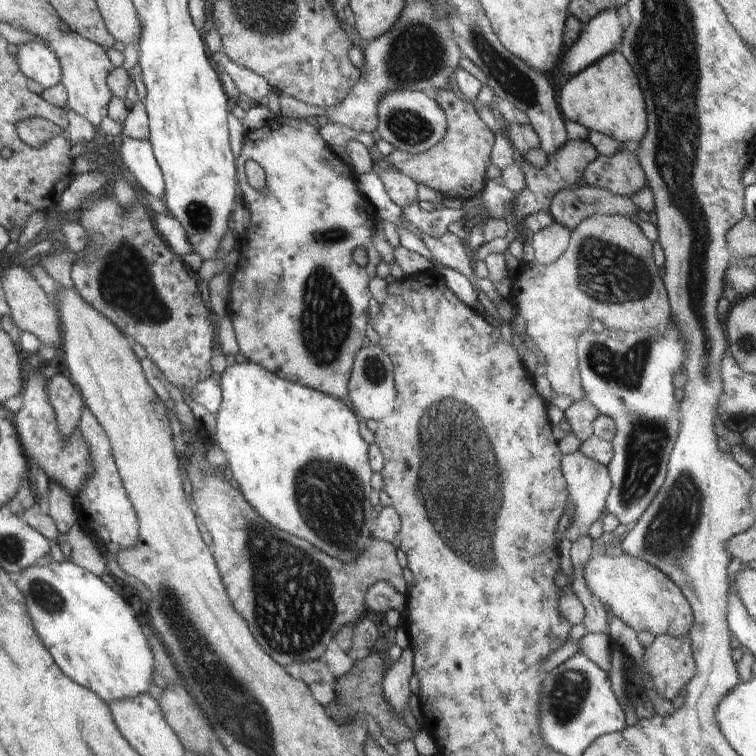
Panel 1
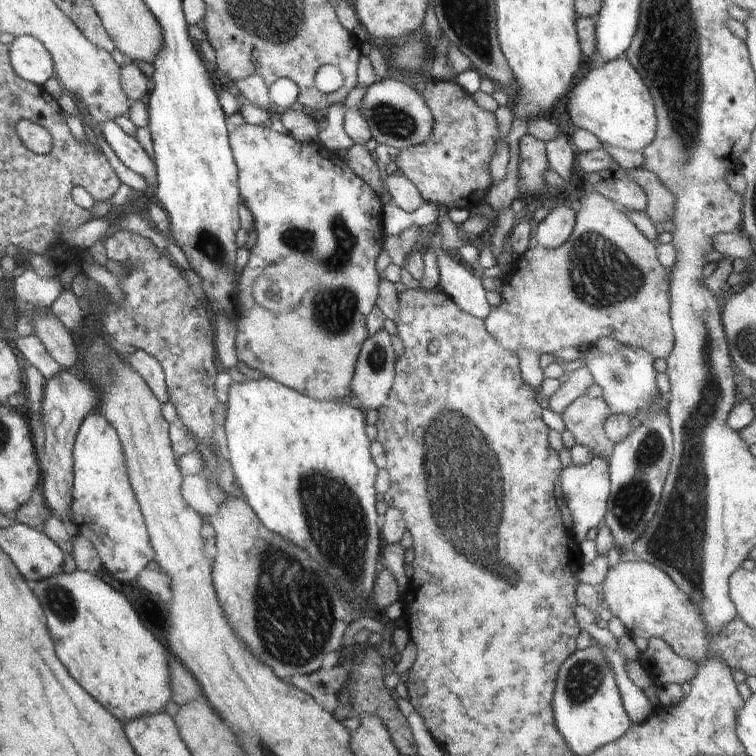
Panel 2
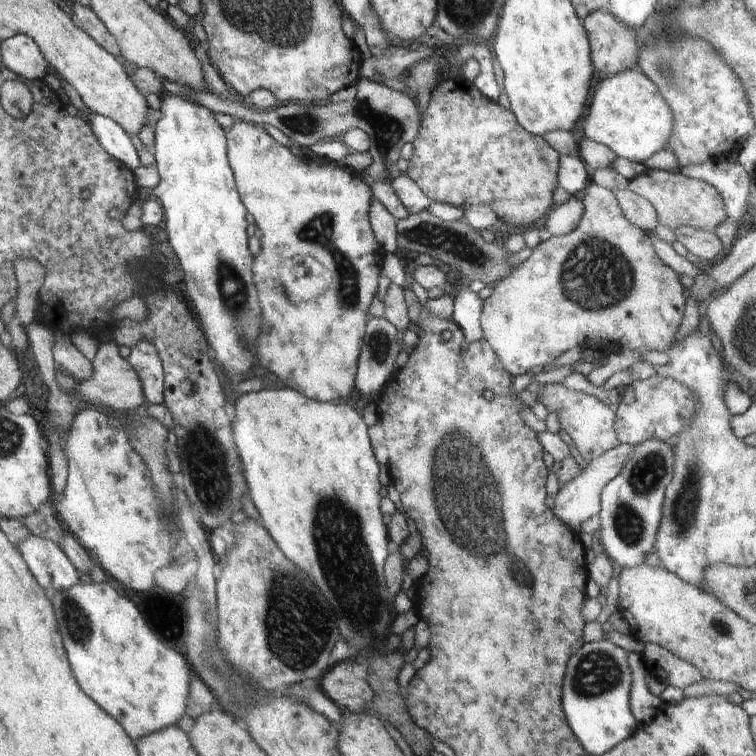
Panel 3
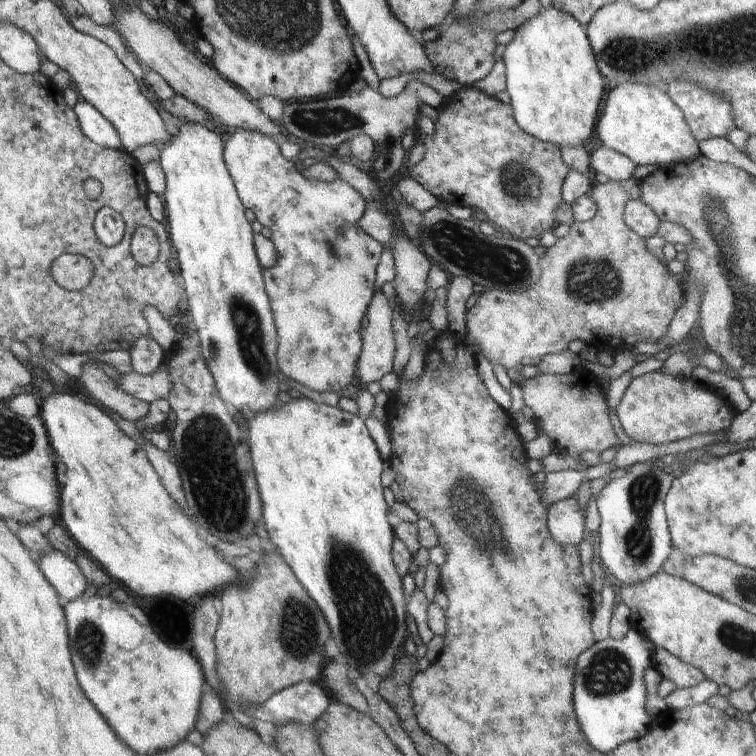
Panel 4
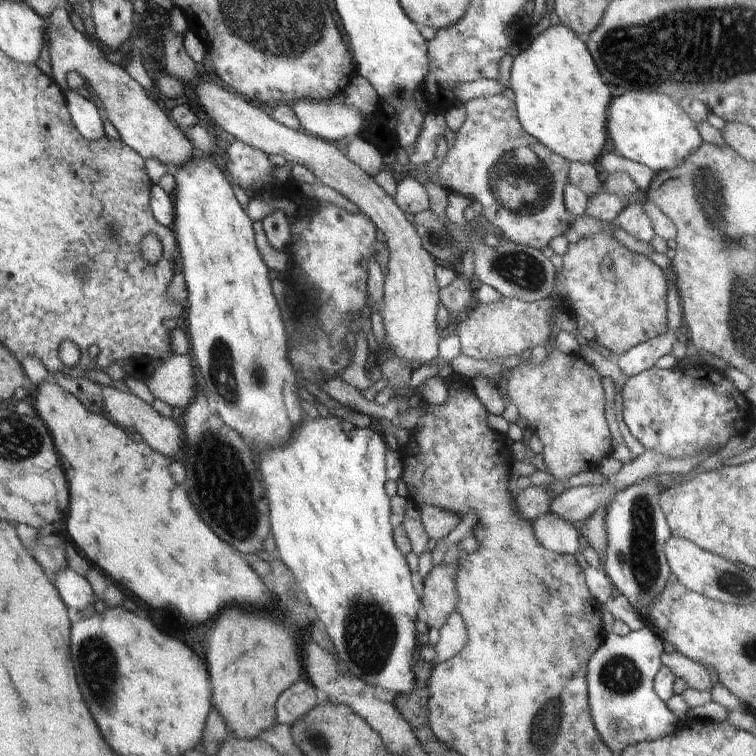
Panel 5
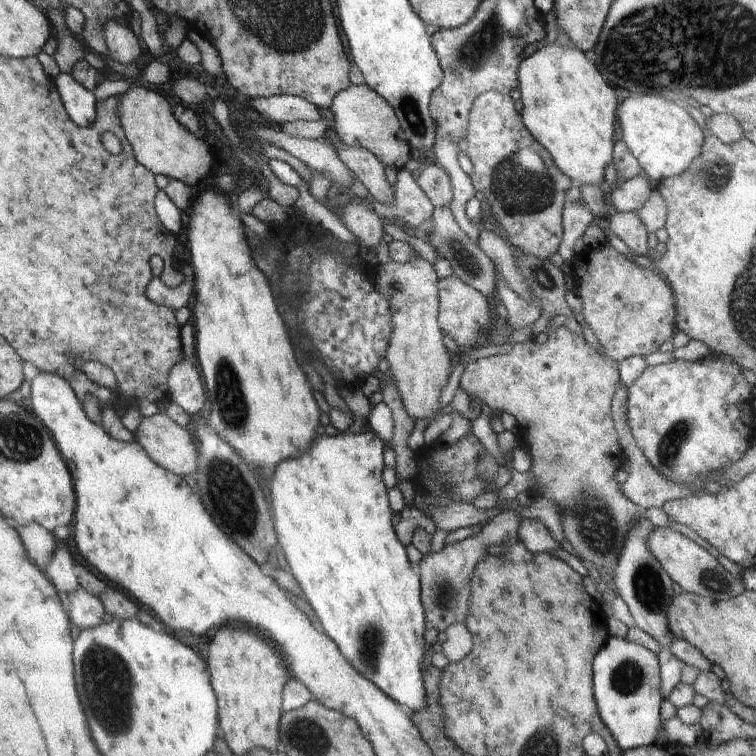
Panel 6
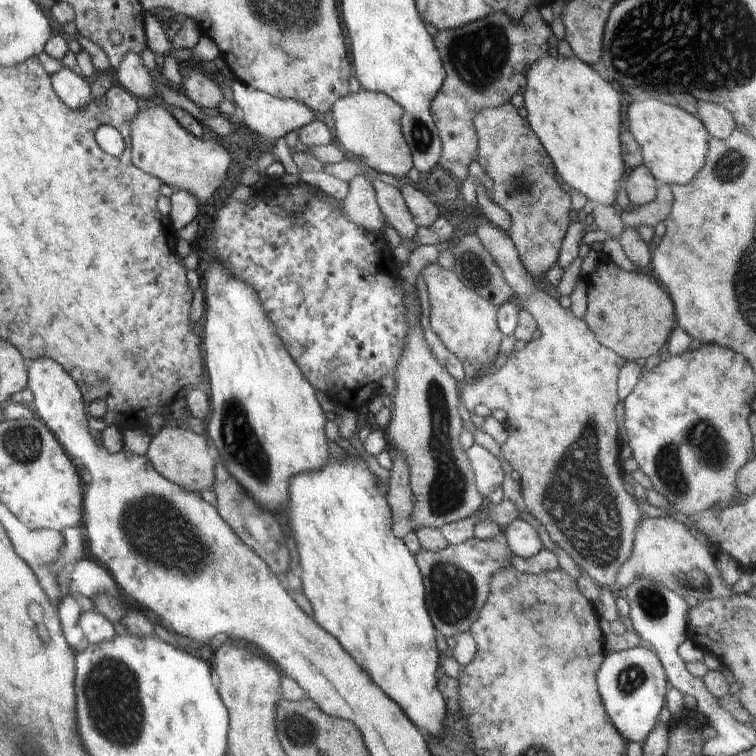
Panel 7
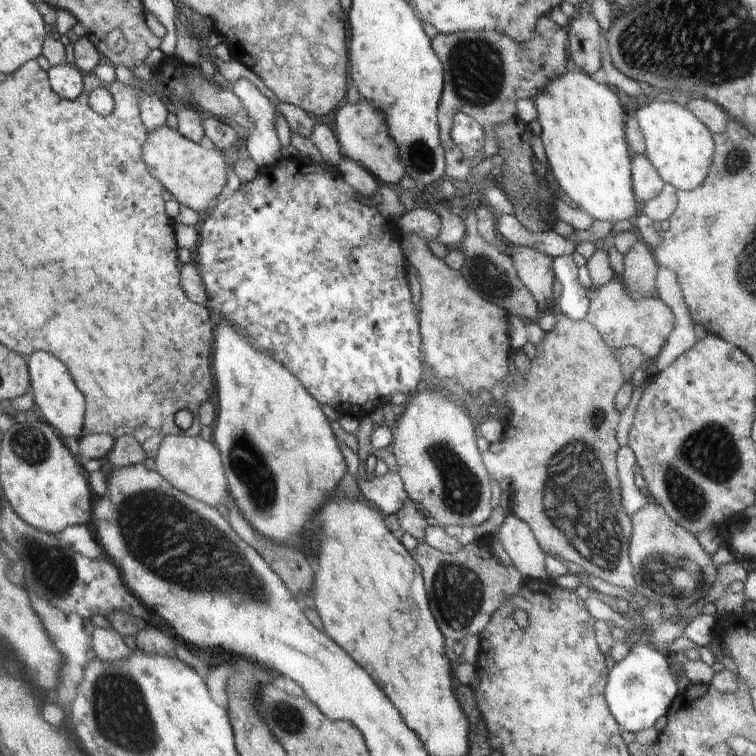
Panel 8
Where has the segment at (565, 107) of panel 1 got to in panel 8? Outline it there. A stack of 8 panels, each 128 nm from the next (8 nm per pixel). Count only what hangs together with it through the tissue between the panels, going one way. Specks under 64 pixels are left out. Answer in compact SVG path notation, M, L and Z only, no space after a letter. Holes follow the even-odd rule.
M638 101L634 115L644 134L645 155L665 183L686 192L698 188L714 160L713 134L688 108L674 101Z

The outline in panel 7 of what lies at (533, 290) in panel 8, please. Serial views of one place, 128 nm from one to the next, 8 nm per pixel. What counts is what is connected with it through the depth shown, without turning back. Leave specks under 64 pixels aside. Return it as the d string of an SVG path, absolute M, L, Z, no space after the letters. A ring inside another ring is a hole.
M512 103L478 112L474 128L478 136L477 161L494 182L489 192L491 200L510 216L507 235L526 272L540 286L545 282L546 272L557 263L564 234L573 219L570 194L560 187L550 156Z

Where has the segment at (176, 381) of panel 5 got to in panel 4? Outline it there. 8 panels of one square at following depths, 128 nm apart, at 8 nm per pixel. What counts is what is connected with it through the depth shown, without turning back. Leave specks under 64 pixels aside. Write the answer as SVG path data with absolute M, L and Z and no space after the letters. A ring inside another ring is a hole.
M162 362L160 368L156 368L152 374L136 374L134 369L130 374L120 376L118 388L134 398L140 398L143 402L150 404L154 400L168 400L172 390L172 380L168 374L168 366Z

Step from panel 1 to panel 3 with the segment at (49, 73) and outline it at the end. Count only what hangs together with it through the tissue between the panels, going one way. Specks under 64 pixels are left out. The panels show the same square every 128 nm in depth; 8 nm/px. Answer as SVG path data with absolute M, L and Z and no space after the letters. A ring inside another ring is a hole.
M21 33L1 44L2 64L15 73L21 80L40 81L46 77L46 60L36 42Z

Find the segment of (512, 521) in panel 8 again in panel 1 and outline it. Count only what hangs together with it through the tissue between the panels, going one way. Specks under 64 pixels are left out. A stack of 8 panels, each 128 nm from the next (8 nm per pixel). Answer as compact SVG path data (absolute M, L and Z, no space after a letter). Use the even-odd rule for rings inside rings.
M580 450L562 456L561 472L567 485L567 492L572 496L575 505L575 518L565 532L568 540L574 543L580 536L588 535L591 525L606 514L604 508L611 490L611 479L606 467L586 457Z

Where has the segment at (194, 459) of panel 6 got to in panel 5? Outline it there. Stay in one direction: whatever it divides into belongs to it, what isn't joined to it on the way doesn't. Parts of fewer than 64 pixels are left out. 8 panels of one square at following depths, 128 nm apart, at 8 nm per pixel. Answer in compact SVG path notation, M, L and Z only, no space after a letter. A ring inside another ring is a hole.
M101 386L101 396L103 399L103 406L105 407L105 414L109 416L112 422L115 422L120 427L134 427L136 431L142 435L143 440L157 452L170 459L174 458L179 452L181 445L181 426L176 419L161 418L158 412L137 398L132 392L122 392L118 388L111 388L110 386Z

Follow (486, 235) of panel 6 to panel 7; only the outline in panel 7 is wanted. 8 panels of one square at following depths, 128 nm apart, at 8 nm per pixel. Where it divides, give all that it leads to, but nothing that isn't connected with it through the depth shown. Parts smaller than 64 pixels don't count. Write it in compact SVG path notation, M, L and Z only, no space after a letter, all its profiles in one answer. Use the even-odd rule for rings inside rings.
M482 219L475 234L502 268L504 280L514 292L514 303L536 320L541 338L531 340L523 350L513 349L498 370L484 372L471 382L466 380L459 386L462 389L461 402L470 412L504 410L508 438L500 446L500 452L512 470L520 475L526 510L546 529L558 548L562 548L579 569L590 576L588 578L602 587L609 587L616 584L616 574L629 560L636 528L644 517L624 486L622 462L618 458L621 441L616 422L617 382L627 361L600 344L584 320L576 317L570 309L562 308L557 299L532 280L506 231Z

